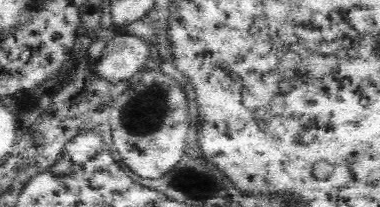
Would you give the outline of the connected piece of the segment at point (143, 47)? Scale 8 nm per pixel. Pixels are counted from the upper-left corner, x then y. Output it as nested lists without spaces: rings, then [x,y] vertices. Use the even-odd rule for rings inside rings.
[[[131,35],[113,36],[101,49],[101,60],[95,66],[95,74],[113,82],[127,85],[127,80],[144,69],[149,47],[143,39]]]

